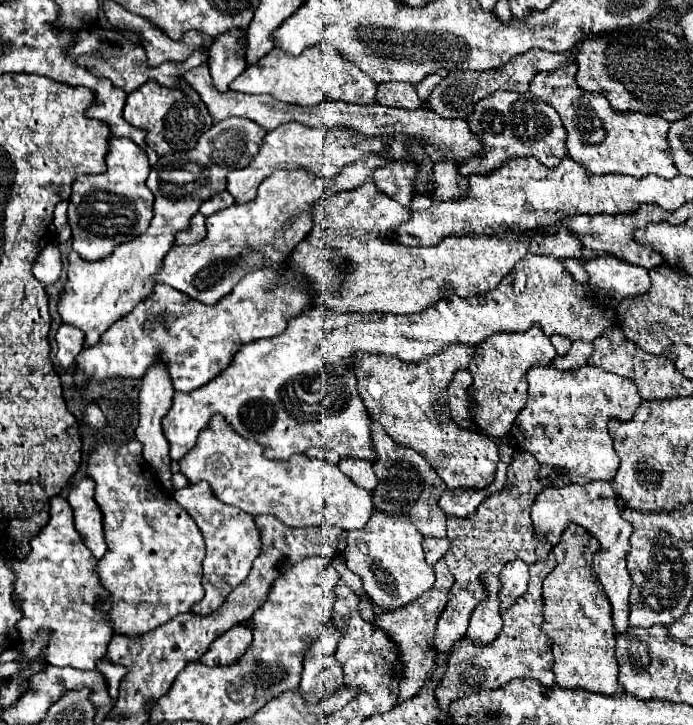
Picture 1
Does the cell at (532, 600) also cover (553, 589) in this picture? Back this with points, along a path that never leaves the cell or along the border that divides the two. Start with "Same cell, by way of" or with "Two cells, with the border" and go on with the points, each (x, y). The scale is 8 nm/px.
Two cells, with the border (552, 554), (557, 564), (543, 581), (545, 624), (542, 626), (542, 630), (553, 640), (554, 665), (552, 670), (555, 677)

